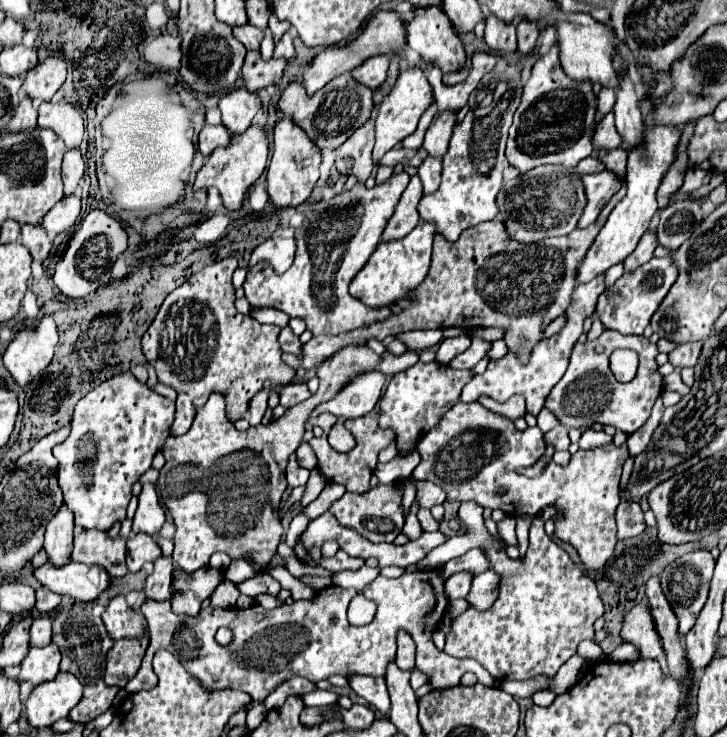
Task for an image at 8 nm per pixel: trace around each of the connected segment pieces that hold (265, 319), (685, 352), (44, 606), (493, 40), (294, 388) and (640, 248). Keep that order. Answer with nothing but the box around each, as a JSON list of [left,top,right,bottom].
[[250,308,290,328],[669,342,701,368],[35,588,61,614],[485,16,517,54],[281,380,311,408],[625,230,659,270]]

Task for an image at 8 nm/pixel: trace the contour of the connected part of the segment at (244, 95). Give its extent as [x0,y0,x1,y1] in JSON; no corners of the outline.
[219,86,261,134]

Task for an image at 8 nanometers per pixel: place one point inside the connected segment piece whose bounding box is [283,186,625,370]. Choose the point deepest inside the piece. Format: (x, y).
(486, 279)

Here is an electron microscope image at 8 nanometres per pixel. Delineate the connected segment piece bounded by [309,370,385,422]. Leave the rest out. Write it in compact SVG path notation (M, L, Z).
M379 370L359 374L353 380L349 380L343 386L343 390L337 396L333 396L329 402L319 404L313 410L309 420L317 418L321 412L331 412L331 414L339 416L341 422L345 422L349 418L365 416L367 412L371 412L377 406L383 384L385 384L385 374Z

